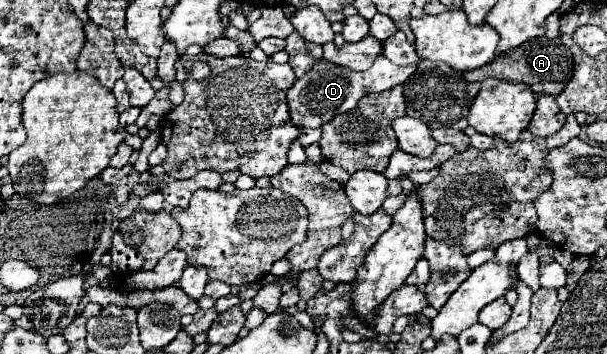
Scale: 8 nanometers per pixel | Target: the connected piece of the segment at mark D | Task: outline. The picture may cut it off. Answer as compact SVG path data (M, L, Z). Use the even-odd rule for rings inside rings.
M379 55L373 65L367 71L347 71L345 67L317 61L309 73L305 73L301 79L295 81L295 85L287 91L287 105L291 123L299 129L303 127L321 127L323 123L331 121L335 115L345 113L357 105L357 101L363 95L375 93L375 91L387 91L397 85L403 85L413 73L417 71L417 65L399 67Z

